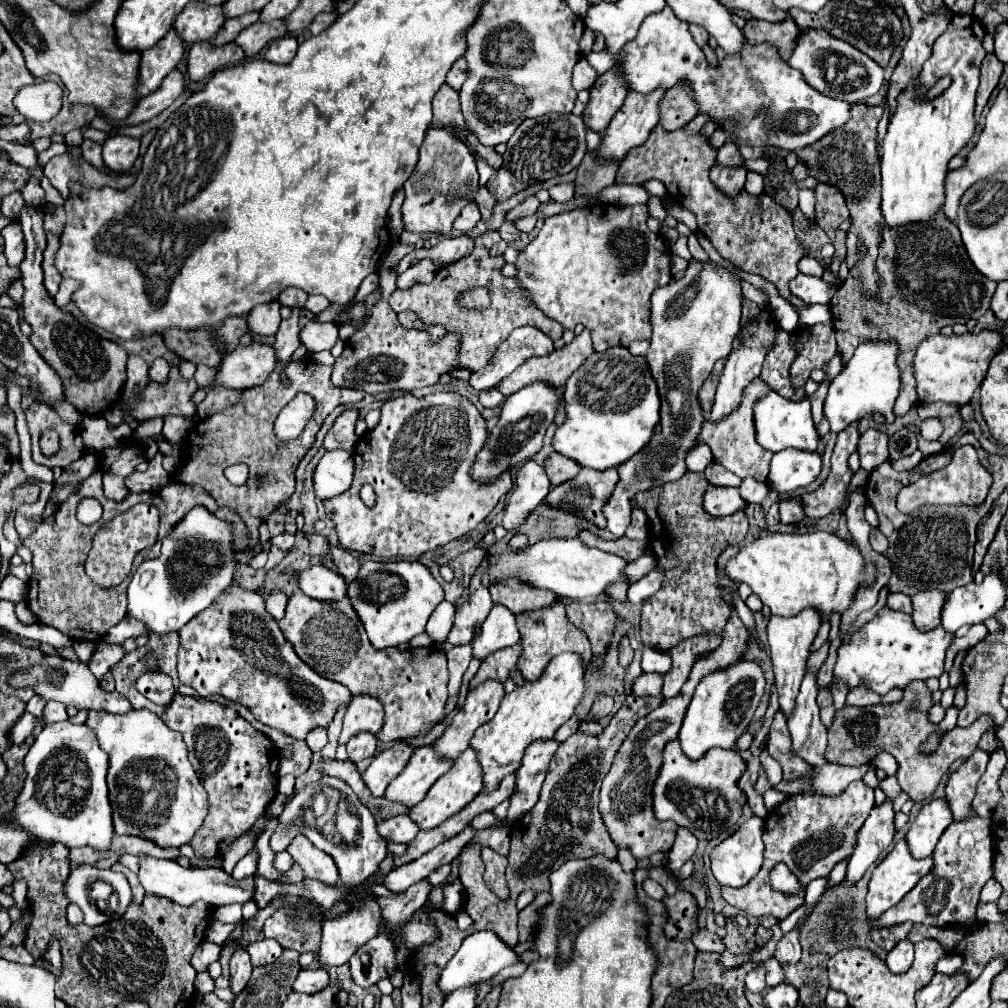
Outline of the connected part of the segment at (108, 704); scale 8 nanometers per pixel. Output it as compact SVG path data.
M57 654L45 656L37 666L17 668L9 674L7 684L11 688L31 688L43 700L57 700L65 706L75 706L77 710L103 710L111 714L125 714L131 710L131 704L119 692L105 692L87 664L79 664L79 660L65 660Z

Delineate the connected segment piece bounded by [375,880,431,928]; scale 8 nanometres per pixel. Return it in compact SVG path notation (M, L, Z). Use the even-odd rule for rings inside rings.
M421 880L397 896L391 896L391 898L377 896L375 902L381 908L385 924L389 924L389 928L401 928L403 922L411 920L415 910L423 908L423 904L427 902L429 890L431 890L429 882Z

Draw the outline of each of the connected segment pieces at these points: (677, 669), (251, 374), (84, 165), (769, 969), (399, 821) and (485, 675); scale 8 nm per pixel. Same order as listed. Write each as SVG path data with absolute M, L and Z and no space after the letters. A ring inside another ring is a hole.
M693 636L689 640L679 642L675 648L669 650L669 656L673 658L673 668L669 674L663 676L663 696L673 698L689 678L689 672L697 658L705 654L707 650L713 650L721 644L721 636Z
M253 342L251 346L235 348L227 358L221 360L217 370L217 386L231 390L247 390L261 386L275 368L275 350L271 346Z
M69 146L65 154L51 158L45 166L43 166L45 176L49 178L51 186L55 186L59 190L59 194L63 196L63 200L67 200L71 196L71 188L69 182L79 182L83 188L103 188L103 186L111 186L111 188L129 188L135 182L135 176L115 176L109 174L107 170L99 170L95 166L91 166L83 154L79 146Z
M775 958L768 959L765 968L766 982L768 986L773 987L783 982L785 974L783 974L783 968L779 966L779 962Z
M399 814L393 818L387 818L383 822L377 822L377 834L387 840L387 842L401 842L401 844L409 844L415 836L417 836L419 828L417 824L413 824L413 820L409 820L407 814Z
M519 644L515 646L509 646L509 648L503 648L503 650L497 650L495 654L487 656L481 666L479 666L479 672L475 674L475 678L471 680L469 684L469 692L475 690L479 684L483 684L485 680L495 680L495 682L505 682L507 680L507 674L511 668L517 666L517 658L519 658Z

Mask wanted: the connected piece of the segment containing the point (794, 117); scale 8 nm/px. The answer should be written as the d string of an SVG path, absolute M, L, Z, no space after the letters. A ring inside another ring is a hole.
M669 6L643 20L639 34L621 50L616 60L616 64L619 63L623 63L623 80L627 88L639 94L687 84L691 98L697 102L697 114L707 116L723 130L729 120L737 122L735 130L729 132L731 138L737 138L735 146L775 146L797 150L813 144L817 138L825 136L825 132L839 128L849 118L849 104L823 96L811 88L803 80L803 74L793 70L779 56L777 46L769 42L745 42L735 56L725 56L723 62L711 66L703 50L695 44L689 24L677 20Z

